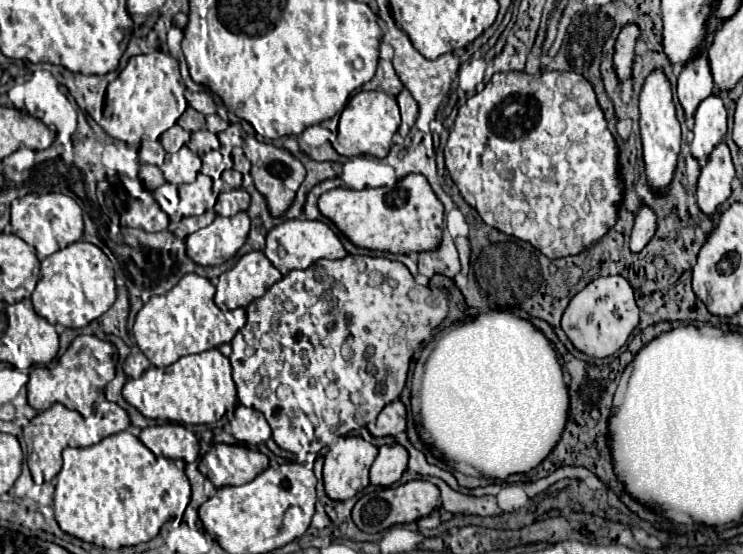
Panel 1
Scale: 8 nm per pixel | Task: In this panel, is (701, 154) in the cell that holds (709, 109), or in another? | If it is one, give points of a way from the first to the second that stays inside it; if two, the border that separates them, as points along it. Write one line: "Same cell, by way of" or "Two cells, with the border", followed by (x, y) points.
Same cell, by way of (698, 148)

